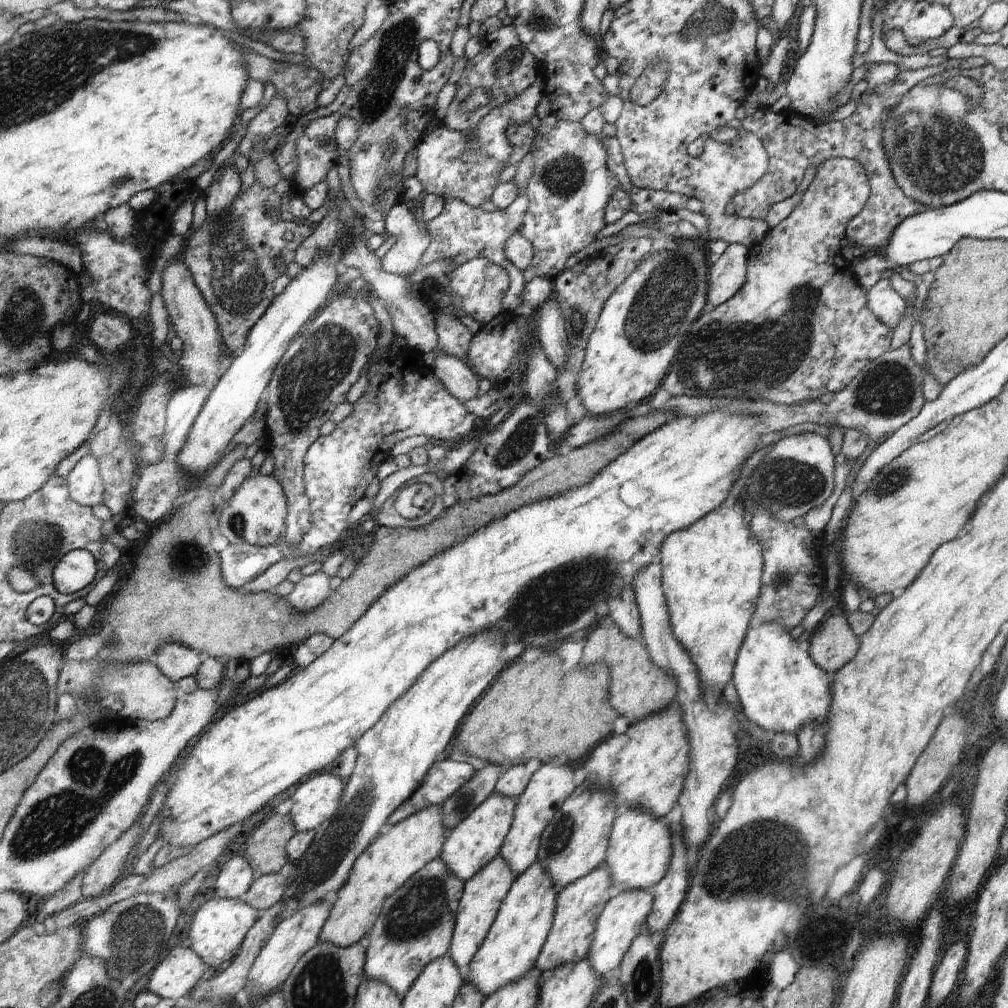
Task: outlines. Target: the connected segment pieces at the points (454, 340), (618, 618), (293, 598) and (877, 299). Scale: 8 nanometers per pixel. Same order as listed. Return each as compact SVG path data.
M439 311L434 314L436 331L440 340L440 349L458 356L465 362L474 333L461 324L461 320L453 313Z
M629 585L619 596L609 599L608 603L613 622L627 636L641 638L642 624L634 585Z
M319 570L302 577L287 598L296 611L303 614L316 609L316 606L324 603L332 593L331 577L325 571Z
M888 278L879 279L866 290L867 306L891 330L906 311L905 301L891 286Z

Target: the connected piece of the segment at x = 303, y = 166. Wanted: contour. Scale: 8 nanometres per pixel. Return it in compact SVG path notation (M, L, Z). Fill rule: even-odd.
M333 113L306 126L297 143L299 168L291 182L298 194L317 186L319 182L326 182L329 171L336 168L337 158L342 156L336 139L342 118L341 113Z

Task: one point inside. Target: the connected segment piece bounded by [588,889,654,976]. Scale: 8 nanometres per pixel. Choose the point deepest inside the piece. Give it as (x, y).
(625, 917)

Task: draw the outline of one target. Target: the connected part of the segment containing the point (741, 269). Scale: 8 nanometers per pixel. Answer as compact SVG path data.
M731 243L721 255L716 257L716 261L712 265L709 265L707 310L723 304L727 299L731 299L743 286L747 278L747 260L749 253L750 250L746 249L744 245Z

